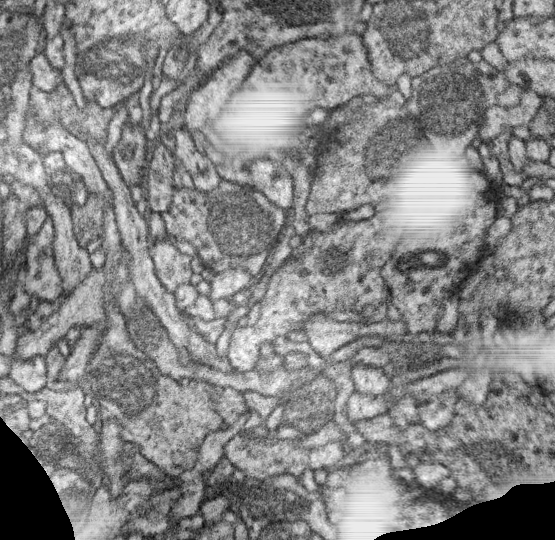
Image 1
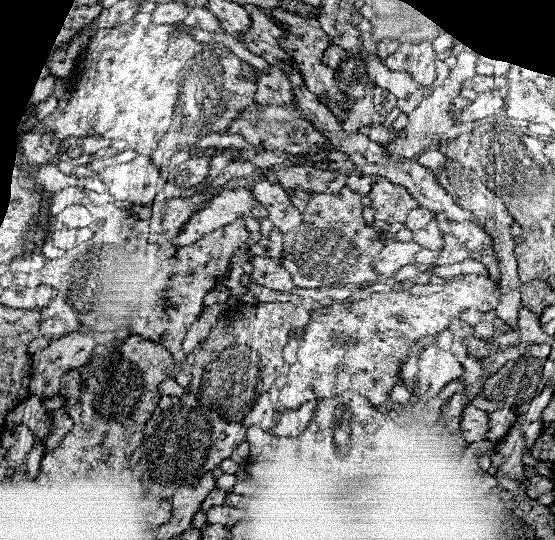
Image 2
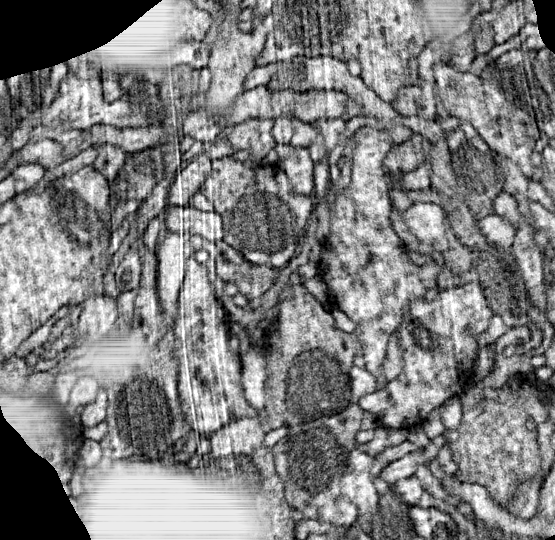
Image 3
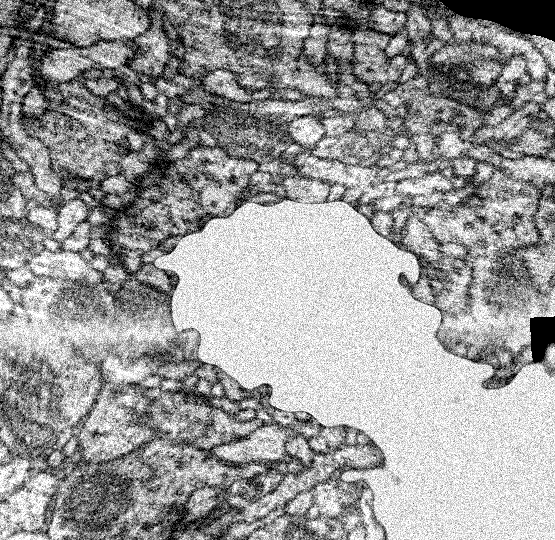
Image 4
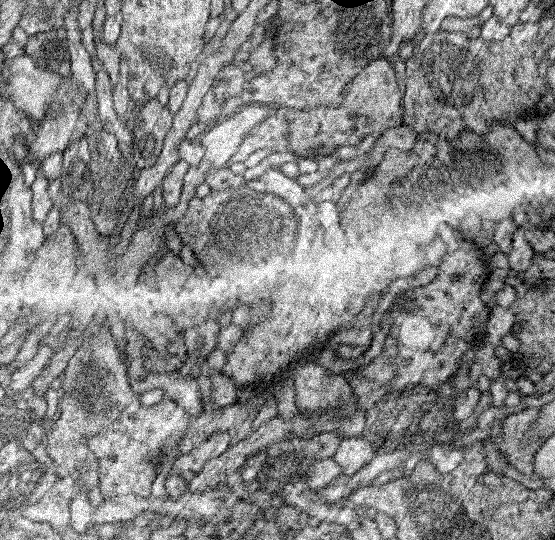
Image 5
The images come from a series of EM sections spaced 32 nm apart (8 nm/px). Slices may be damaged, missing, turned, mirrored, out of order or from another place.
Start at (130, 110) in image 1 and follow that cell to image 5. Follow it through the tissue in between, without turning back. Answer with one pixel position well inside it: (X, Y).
(176, 97)

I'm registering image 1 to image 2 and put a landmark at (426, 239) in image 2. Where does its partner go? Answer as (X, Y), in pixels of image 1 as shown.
(203, 307)

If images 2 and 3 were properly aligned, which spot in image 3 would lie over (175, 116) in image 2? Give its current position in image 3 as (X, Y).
(80, 253)

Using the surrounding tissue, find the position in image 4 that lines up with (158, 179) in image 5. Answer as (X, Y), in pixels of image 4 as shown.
(345, 451)

